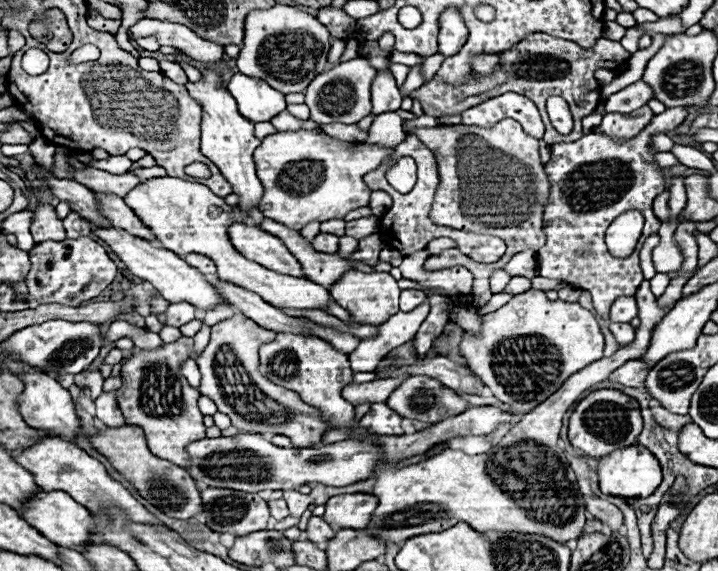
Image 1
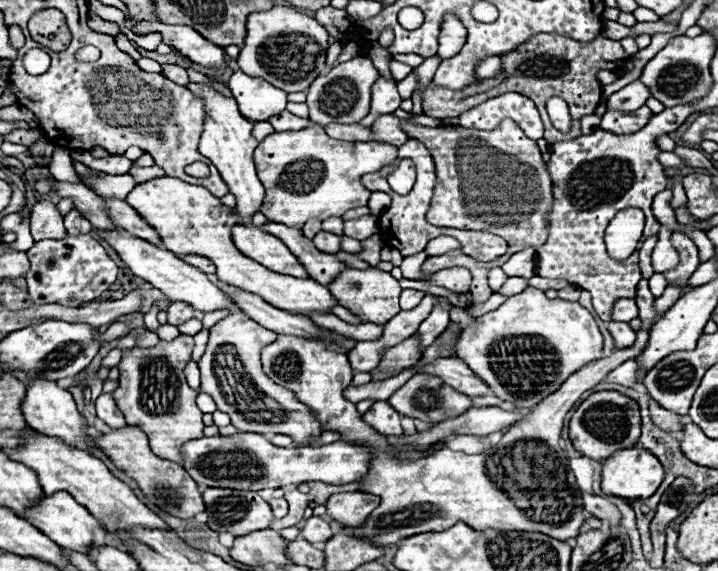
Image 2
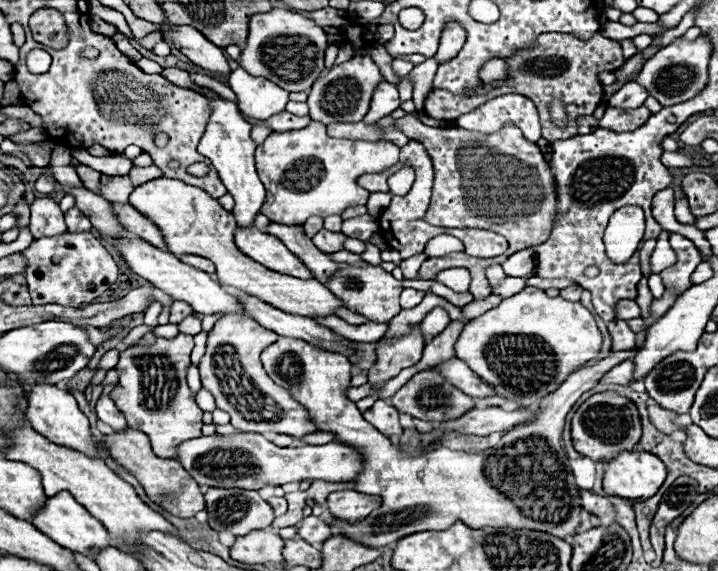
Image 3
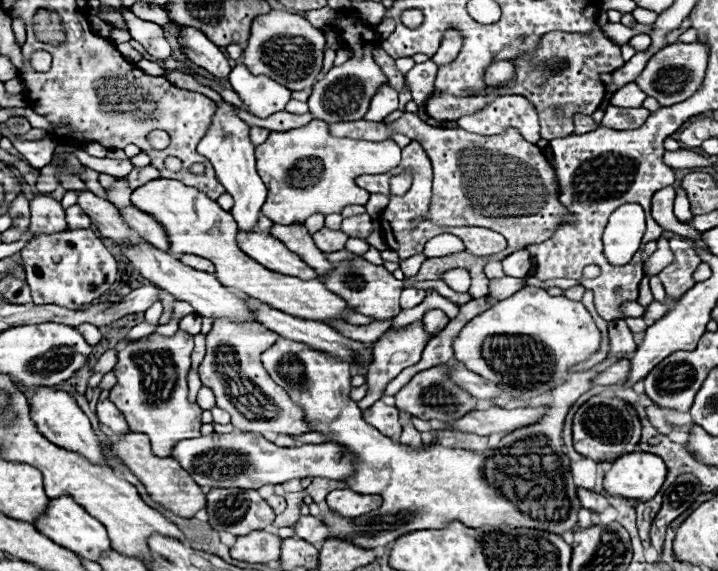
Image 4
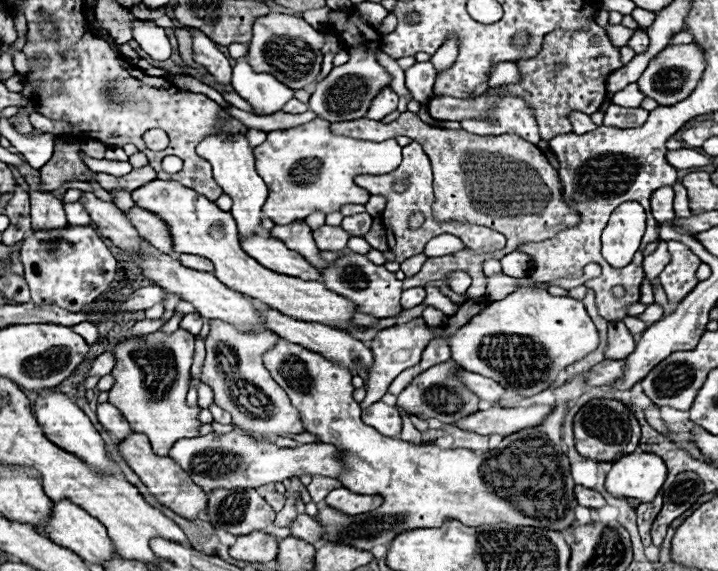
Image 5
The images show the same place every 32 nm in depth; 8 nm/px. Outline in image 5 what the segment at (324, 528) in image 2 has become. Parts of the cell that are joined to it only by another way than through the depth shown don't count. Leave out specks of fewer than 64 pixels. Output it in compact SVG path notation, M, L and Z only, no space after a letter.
M298 514L288 528L290 528L290 534L294 538L302 538L302 540L306 540L310 544L316 544L320 540L320 536L322 536L322 528L318 526L316 518L312 518L308 514Z

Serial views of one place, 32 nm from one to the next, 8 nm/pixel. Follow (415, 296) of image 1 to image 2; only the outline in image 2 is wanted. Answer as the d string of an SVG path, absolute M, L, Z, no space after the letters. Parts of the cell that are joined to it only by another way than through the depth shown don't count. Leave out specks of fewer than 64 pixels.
M402 290L402 296L400 296L400 306L402 310L412 310L414 306L420 304L420 300L424 298L426 294L420 292L420 290Z

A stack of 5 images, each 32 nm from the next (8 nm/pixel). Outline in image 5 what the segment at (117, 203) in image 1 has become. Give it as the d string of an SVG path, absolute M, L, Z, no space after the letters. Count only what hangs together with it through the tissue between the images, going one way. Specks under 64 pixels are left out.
M138 206L128 210L126 214L130 214L130 222L152 246L156 246L164 254L172 254L172 248L174 248L172 234L170 234L168 224L162 218L158 218L154 212L138 208Z

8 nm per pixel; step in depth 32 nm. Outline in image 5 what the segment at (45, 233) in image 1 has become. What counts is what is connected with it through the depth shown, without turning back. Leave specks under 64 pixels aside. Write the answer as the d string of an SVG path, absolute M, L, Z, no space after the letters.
M28 190L30 204L32 204L32 230L52 230L66 226L64 204L52 192Z

